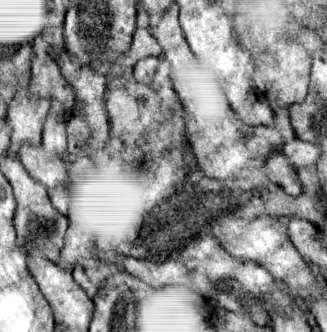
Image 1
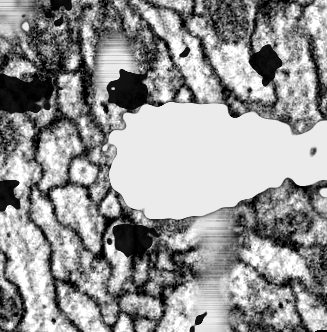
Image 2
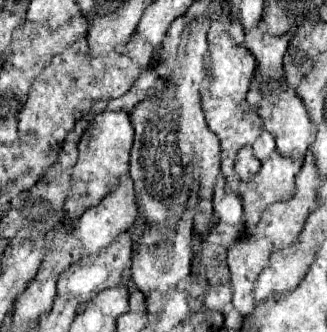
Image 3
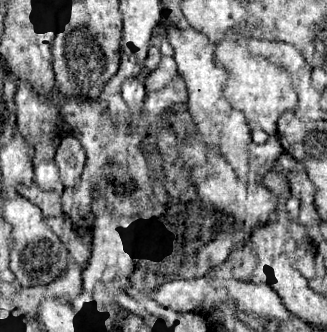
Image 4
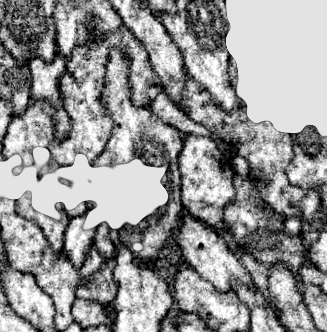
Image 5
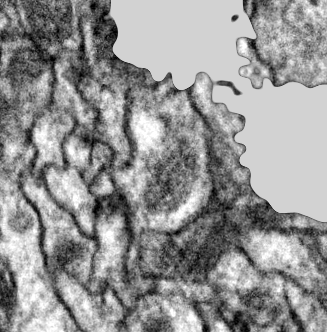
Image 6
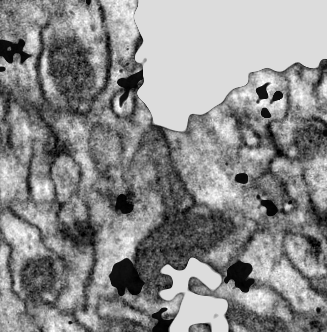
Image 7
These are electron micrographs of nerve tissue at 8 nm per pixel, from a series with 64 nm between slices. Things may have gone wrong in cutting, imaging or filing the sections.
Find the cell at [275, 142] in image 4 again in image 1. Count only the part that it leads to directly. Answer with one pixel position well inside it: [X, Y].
[226, 149]

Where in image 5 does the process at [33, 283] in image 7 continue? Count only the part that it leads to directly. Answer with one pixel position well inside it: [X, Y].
[28, 252]

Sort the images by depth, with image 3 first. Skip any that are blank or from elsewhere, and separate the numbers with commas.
3, 5, 2, 6, 1, 7, 4

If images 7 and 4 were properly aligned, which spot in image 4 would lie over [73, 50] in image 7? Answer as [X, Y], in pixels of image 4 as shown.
[87, 34]

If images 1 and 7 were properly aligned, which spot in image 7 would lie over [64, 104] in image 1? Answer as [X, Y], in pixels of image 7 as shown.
[46, 146]

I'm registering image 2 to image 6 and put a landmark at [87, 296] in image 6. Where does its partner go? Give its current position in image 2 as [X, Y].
[99, 319]

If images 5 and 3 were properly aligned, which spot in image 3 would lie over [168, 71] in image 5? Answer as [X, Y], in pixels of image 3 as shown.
[147, 48]

